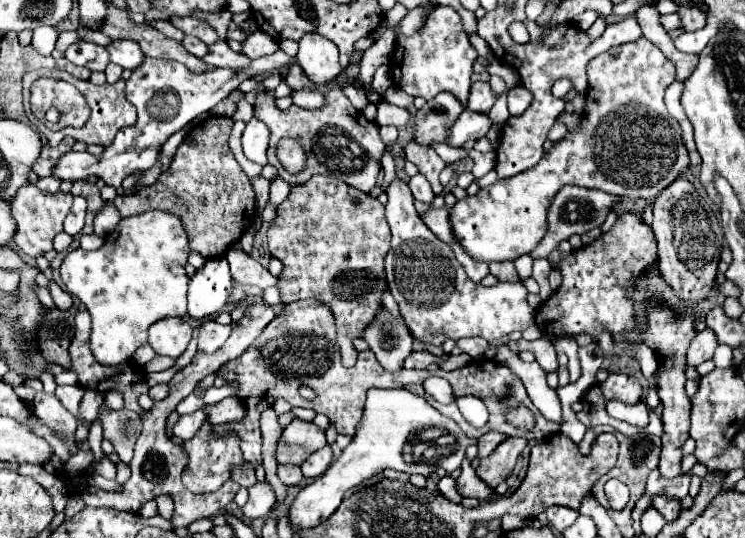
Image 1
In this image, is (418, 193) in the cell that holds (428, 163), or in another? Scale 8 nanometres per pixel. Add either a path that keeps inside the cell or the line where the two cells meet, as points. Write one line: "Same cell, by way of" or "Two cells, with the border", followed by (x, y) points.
Two cells, with the border (418, 172), (427, 178), (427, 181), (429, 181), (429, 183), (431, 184), (431, 189), (433, 190), (433, 193), (436, 196)

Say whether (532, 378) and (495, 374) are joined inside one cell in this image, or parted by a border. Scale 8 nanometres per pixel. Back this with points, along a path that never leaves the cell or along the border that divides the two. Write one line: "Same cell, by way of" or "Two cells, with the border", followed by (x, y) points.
Two cells, with the border (494, 360), (500, 364), (507, 365), (519, 379), (522, 379), (529, 399), (541, 411), (545, 419), (552, 422), (560, 422)

